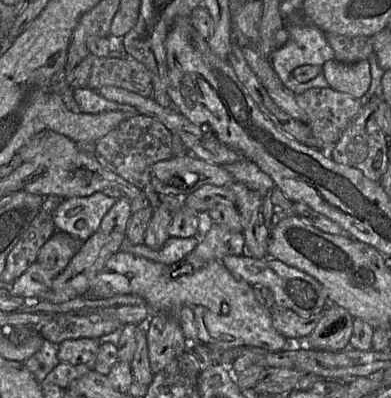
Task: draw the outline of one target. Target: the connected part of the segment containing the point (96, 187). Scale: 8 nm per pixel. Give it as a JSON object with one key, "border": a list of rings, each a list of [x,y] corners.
{"border":[[[46,130],[38,133],[25,143],[17,152],[24,162],[44,162],[46,171],[23,189],[26,192],[47,197],[56,195],[61,198],[86,197],[101,192],[106,188],[117,187],[128,198],[135,198],[141,190],[120,175],[104,168],[95,153],[85,151],[69,137]]]}

